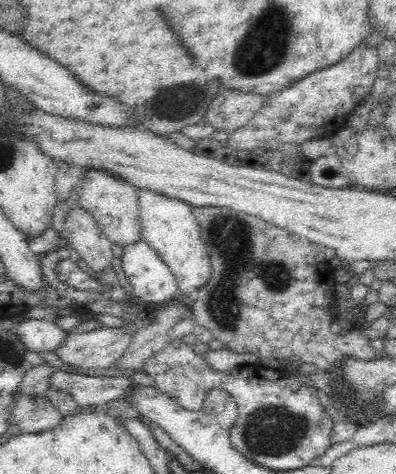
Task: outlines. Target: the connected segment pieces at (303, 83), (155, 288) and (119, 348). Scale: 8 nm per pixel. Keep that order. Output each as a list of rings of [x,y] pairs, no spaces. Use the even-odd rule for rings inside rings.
[[[362,44],[342,62],[308,74],[290,88],[268,94],[265,105],[255,118],[246,127],[232,131],[224,144],[230,144],[236,150],[252,150],[270,141],[291,145],[296,149],[305,141],[330,137],[332,132],[346,123],[358,105],[364,104],[362,96],[371,92],[377,78],[378,60],[376,49]]]
[[[146,240],[124,246],[121,261],[122,270],[133,286],[136,302],[144,306],[148,302],[163,305],[178,296],[176,277]]]
[[[106,326],[82,333],[68,332],[64,341],[54,349],[54,352],[59,356],[59,358],[61,358],[62,362],[65,362],[70,366],[82,368],[82,370],[87,370],[92,373],[102,373],[104,370],[109,373],[114,366],[115,360],[118,360],[118,357],[122,356],[123,350],[126,350],[126,348],[130,346],[132,337],[132,333],[130,334],[130,331],[125,327]]]

